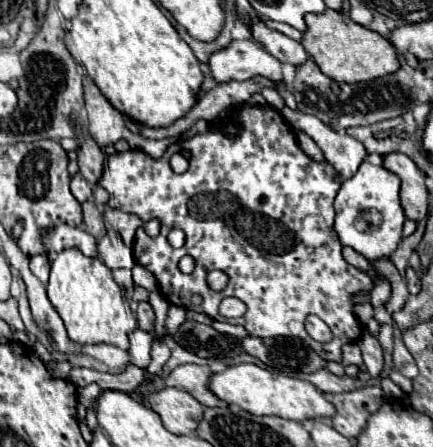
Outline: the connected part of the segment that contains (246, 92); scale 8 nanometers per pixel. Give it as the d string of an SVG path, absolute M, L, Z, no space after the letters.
M251 78L245 82L225 82L225 84L217 84L215 88L211 88L201 102L181 120L177 120L173 126L169 128L139 128L139 134L143 138L149 140L161 140L161 138L177 138L183 132L187 132L197 120L209 120L213 122L217 118L219 112L223 112L225 108L233 108L239 106L243 102L247 102L255 92L261 92L265 86L275 86L275 82L269 82L267 78Z

